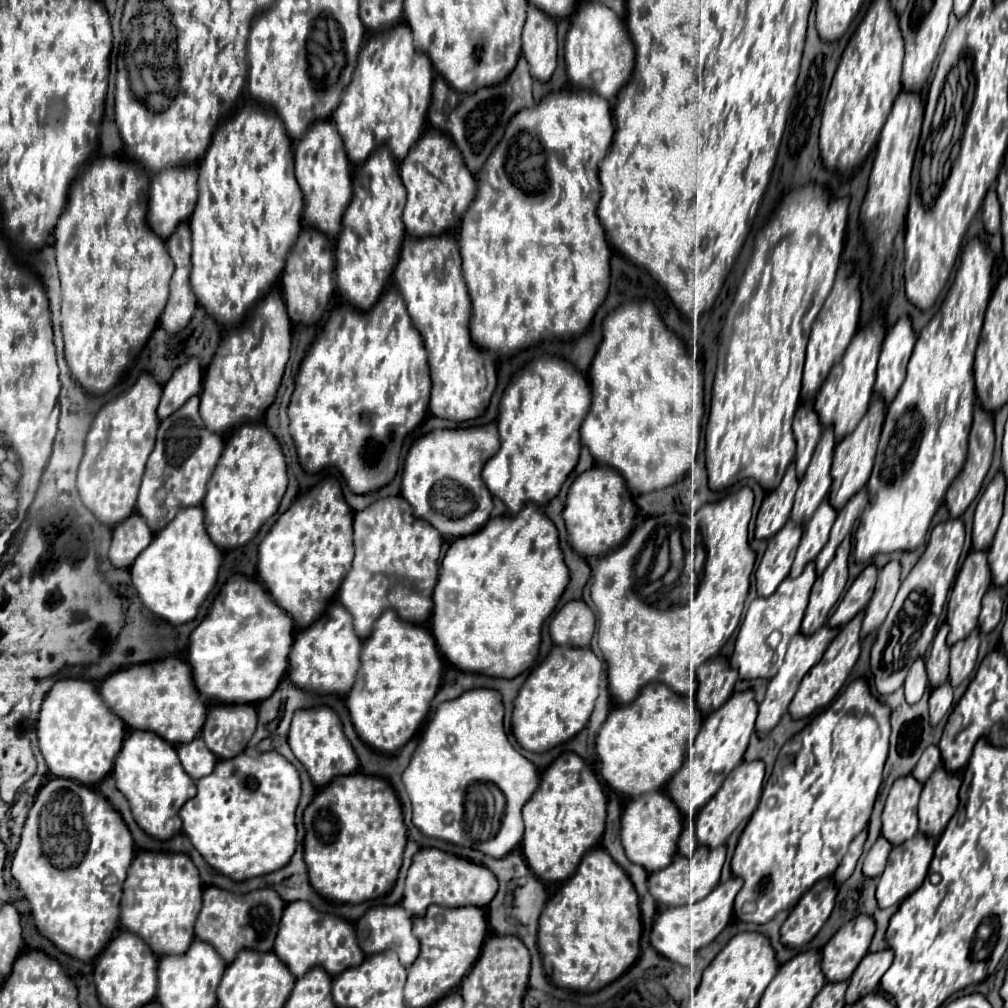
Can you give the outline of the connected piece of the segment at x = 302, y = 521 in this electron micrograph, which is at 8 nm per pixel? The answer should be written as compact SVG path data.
M326 477L306 495L302 497L298 495L292 501L290 509L286 509L278 517L278 521L262 539L258 547L258 577L268 589L268 593L272 595L272 599L276 599L276 603L280 603L280 607L284 607L288 615L292 615L296 627L308 627L308 623L314 623L320 617L324 607L334 599L340 587L340 579L344 579L344 575L348 573L348 567L352 565L352 555L354 555L352 515L354 511L348 507L342 495L340 483L334 477Z

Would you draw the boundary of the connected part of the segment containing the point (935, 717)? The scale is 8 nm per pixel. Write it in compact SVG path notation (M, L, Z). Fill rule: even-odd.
M946 681L940 687L934 687L930 693L930 721L932 725L936 725L944 715L948 715L948 711L952 709L952 685Z

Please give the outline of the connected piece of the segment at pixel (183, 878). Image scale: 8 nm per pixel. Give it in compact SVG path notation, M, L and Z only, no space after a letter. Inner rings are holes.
M140 851L124 881L124 895L120 901L122 929L140 935L158 957L180 955L194 939L194 921L202 909L202 891L200 873L188 855Z

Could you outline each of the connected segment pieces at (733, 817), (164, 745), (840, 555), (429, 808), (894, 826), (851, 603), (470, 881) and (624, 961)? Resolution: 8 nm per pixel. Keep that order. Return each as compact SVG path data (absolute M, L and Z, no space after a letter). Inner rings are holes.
M742 761L736 769L732 769L720 789L714 793L714 797L698 811L694 819L694 833L698 845L704 847L718 847L724 845L730 833L738 827L740 821L748 821L750 815L754 813L760 795L762 795L762 781L764 781L764 761Z
M130 731L114 761L112 777L116 779L116 787L128 797L136 823L148 835L164 841L180 831L182 823L178 817L178 809L192 795L196 795L196 783L182 769L172 743L160 739L152 731Z
M844 539L836 549L832 563L824 569L822 575L816 577L816 583L810 593L810 601L802 619L802 633L810 635L820 629L836 601L840 599L846 581L848 581L848 555L850 555L850 539Z
M470 689L452 701L438 705L434 717L426 723L422 739L412 753L408 767L402 773L408 797L412 801L414 825L428 837L450 841L456 845L466 845L484 851L492 857L504 857L508 851L514 851L522 841L524 823L522 823L522 805L536 791L540 777L532 761L518 753L506 733L504 733L504 705L502 695L496 689ZM454 735L456 741L450 743L448 737ZM470 785L486 785L488 789L472 789Z
M912 775L898 777L890 787L882 813L882 835L892 845L900 845L918 833L916 807L920 791L922 785Z
M868 565L854 579L854 583L850 585L850 589L842 597L842 601L838 603L836 611L828 619L830 627L838 627L838 625L848 623L858 611L862 611L868 605L868 599L872 597L872 591L874 591L874 585L876 585L876 575L878 575L876 565Z
M424 847L412 857L412 865L406 877L402 907L414 917L424 915L428 905L432 903L442 907L462 907L462 905L486 907L496 895L496 887L498 887L498 881L492 875L492 871L488 871L488 867L434 847Z
M602 847L590 849L584 857L576 873L560 885L554 897L546 903L540 915L538 927L538 949L542 953L544 971L550 981L558 987L568 987L576 991L594 993L600 987L618 979L640 953L640 905L634 883L628 873L604 851Z

